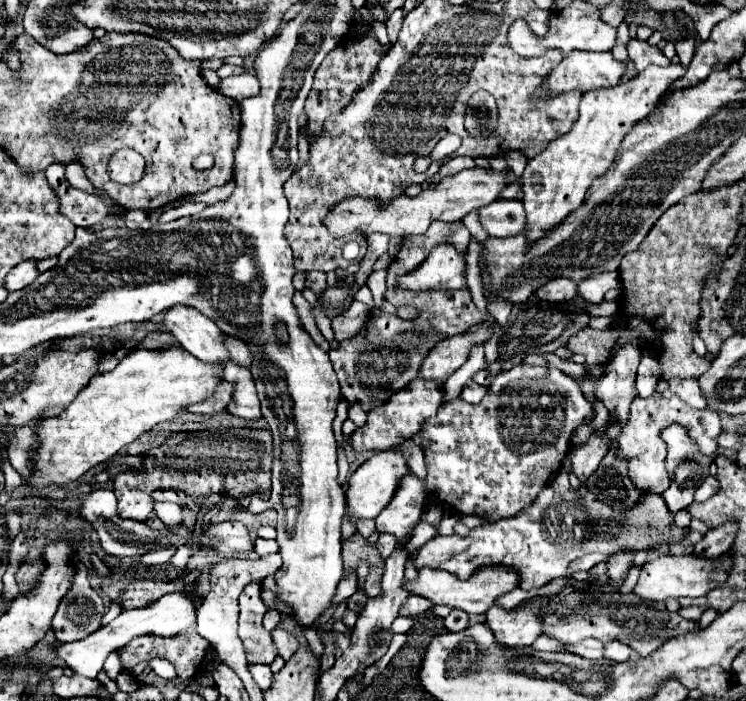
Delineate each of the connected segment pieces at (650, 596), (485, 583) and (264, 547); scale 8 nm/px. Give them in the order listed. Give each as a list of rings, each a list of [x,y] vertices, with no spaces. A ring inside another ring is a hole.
[[[660,556],[652,562],[646,562],[640,568],[640,578],[634,586],[634,594],[642,600],[666,600],[680,596],[704,596],[708,588],[718,586],[722,578],[726,578],[728,562],[724,566],[716,566],[712,560],[700,560],[696,556]]]
[[[506,566],[478,568],[468,580],[462,580],[456,574],[446,572],[446,570],[430,570],[430,568],[420,568],[418,574],[420,574],[418,580],[410,584],[410,594],[426,596],[434,604],[446,604],[452,608],[460,608],[468,614],[484,614],[496,602],[498,596],[508,594],[514,588],[518,588],[518,572],[514,572],[514,568],[506,568]]]
[[[257,538],[254,543],[254,550],[259,556],[277,553],[279,546],[275,540]]]

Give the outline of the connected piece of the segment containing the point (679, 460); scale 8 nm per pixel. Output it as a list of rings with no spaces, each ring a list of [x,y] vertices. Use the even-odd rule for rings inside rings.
[[[672,426],[666,432],[662,432],[662,438],[668,442],[668,460],[666,466],[670,468],[670,478],[676,474],[676,470],[690,460],[696,454],[694,444],[690,444],[690,438],[686,436],[686,430],[682,426]]]

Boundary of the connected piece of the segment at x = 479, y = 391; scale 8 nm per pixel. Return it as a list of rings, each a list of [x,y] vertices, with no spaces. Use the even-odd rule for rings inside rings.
[[[468,382],[468,384],[464,386],[460,398],[466,400],[466,402],[470,402],[470,404],[478,404],[486,394],[488,394],[488,388],[486,388],[486,386],[480,386],[480,384],[476,384],[476,382]]]

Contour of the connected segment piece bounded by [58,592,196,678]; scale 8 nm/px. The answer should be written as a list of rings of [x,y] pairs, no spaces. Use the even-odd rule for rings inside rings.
[[[174,592],[174,594],[166,594],[166,596],[150,602],[144,608],[122,610],[122,614],[118,618],[114,618],[108,626],[100,628],[98,632],[90,634],[88,638],[78,640],[78,642],[70,642],[70,644],[60,644],[58,654],[64,660],[64,664],[68,668],[72,668],[76,674],[96,678],[98,672],[102,670],[102,664],[104,664],[106,656],[112,650],[120,650],[122,646],[126,646],[136,636],[148,636],[148,634],[156,634],[156,636],[164,636],[164,638],[166,636],[176,636],[178,632],[188,630],[194,624],[196,624],[196,596]]]

